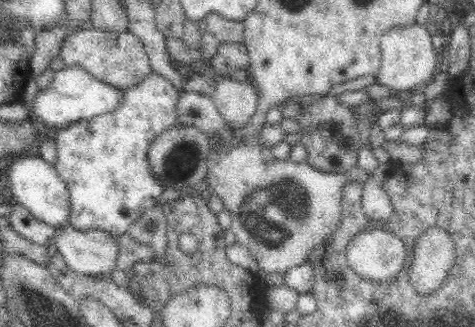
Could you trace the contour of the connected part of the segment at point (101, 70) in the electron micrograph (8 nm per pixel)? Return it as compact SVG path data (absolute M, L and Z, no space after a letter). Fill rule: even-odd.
M90 21L64 38L57 57L62 60L64 67L80 65L95 79L120 91L140 84L153 72L144 43L140 38L132 34L130 30L104 31L94 28Z

